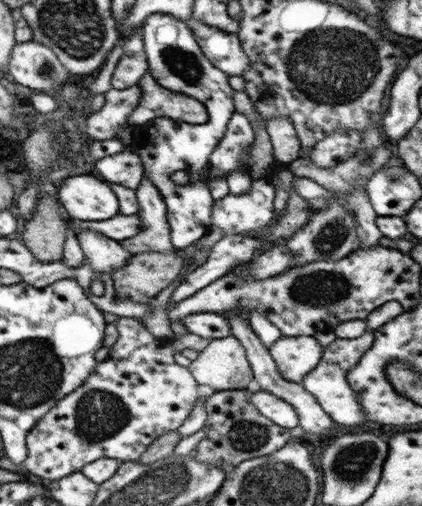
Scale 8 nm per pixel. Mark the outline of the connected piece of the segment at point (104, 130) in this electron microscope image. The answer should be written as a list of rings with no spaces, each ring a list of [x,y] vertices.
[[[134,85],[123,90],[111,88],[104,96],[104,105],[88,116],[85,127],[85,133],[99,141],[114,138],[121,128],[131,127],[128,115],[138,106],[140,87]]]

